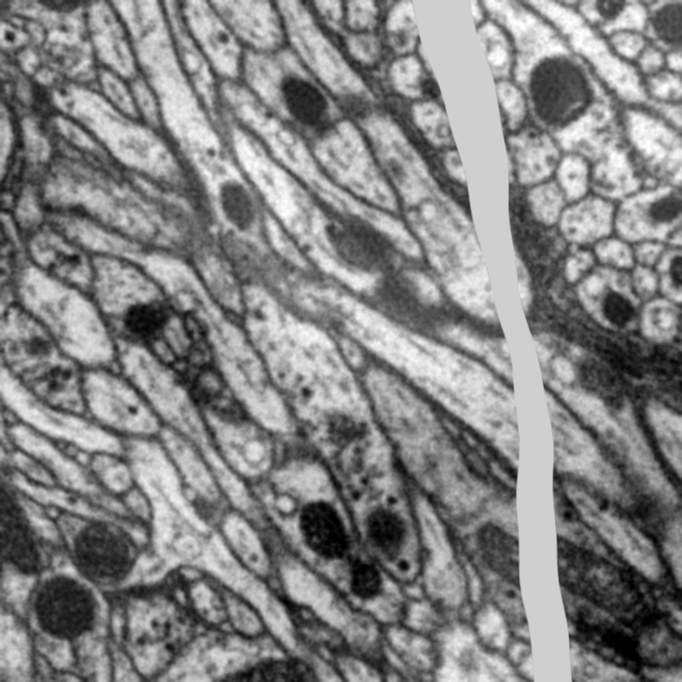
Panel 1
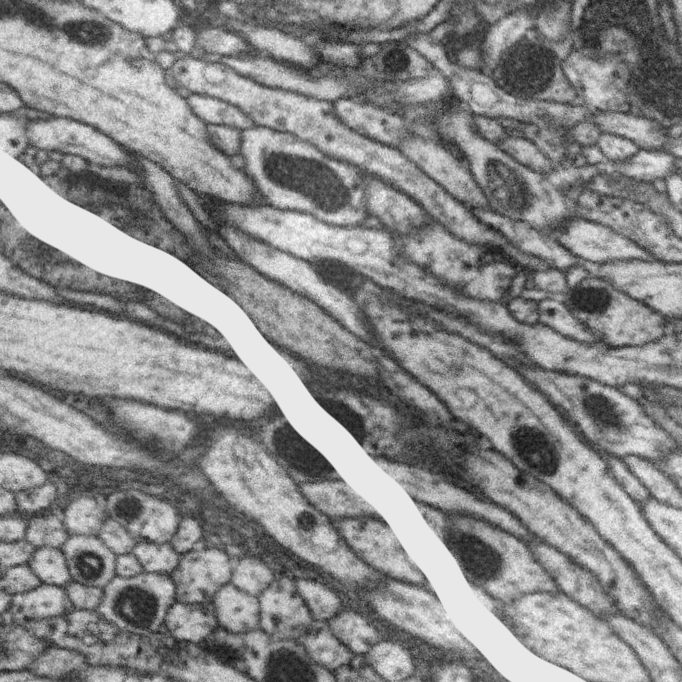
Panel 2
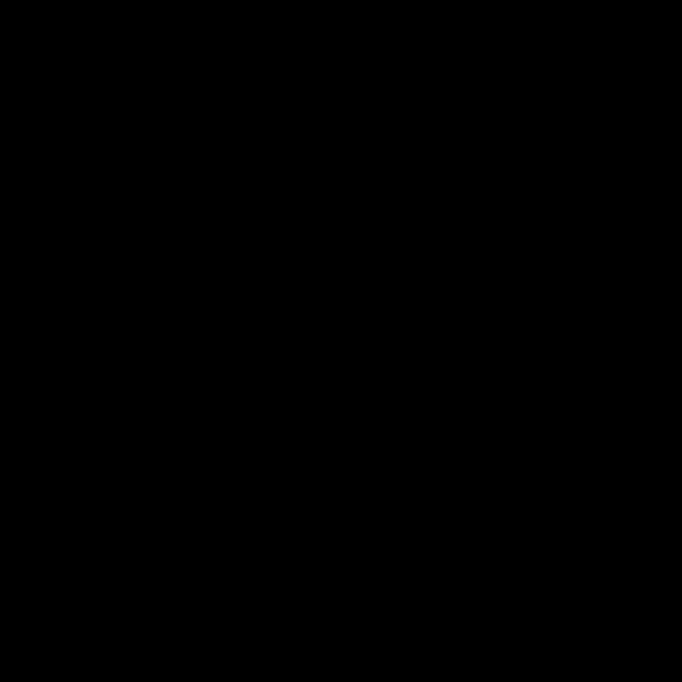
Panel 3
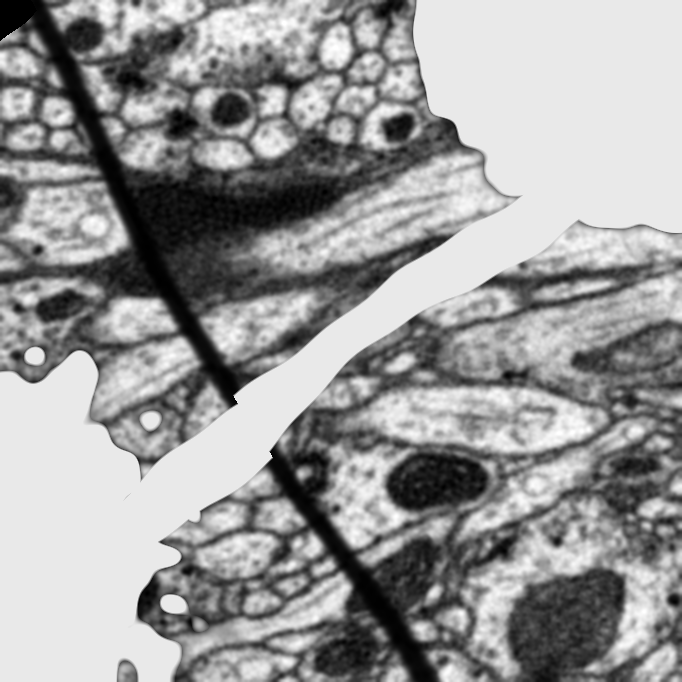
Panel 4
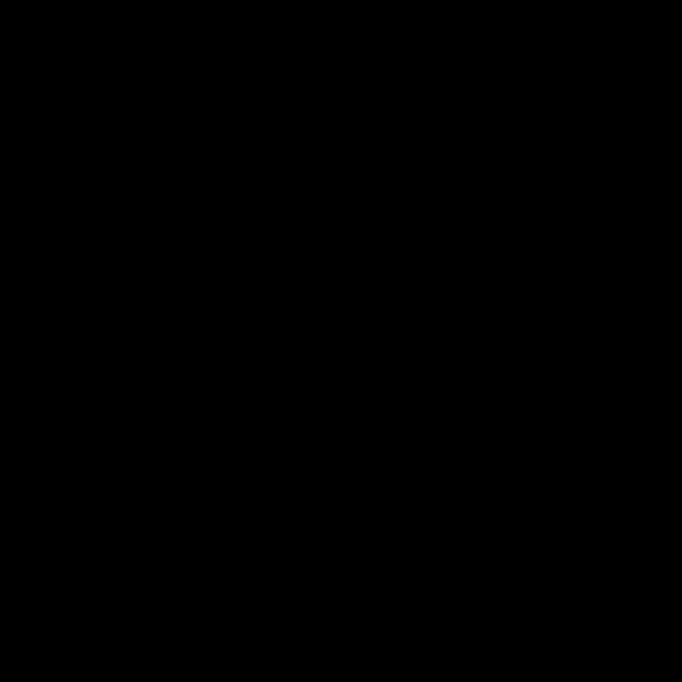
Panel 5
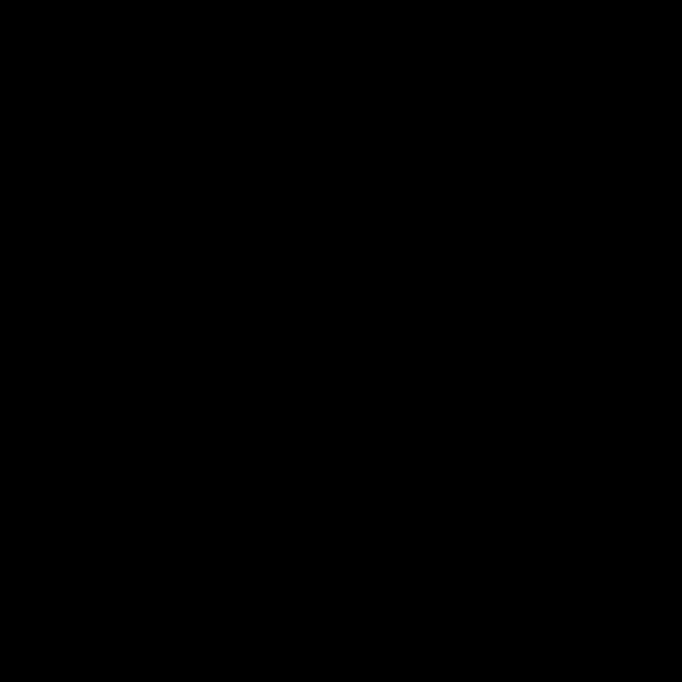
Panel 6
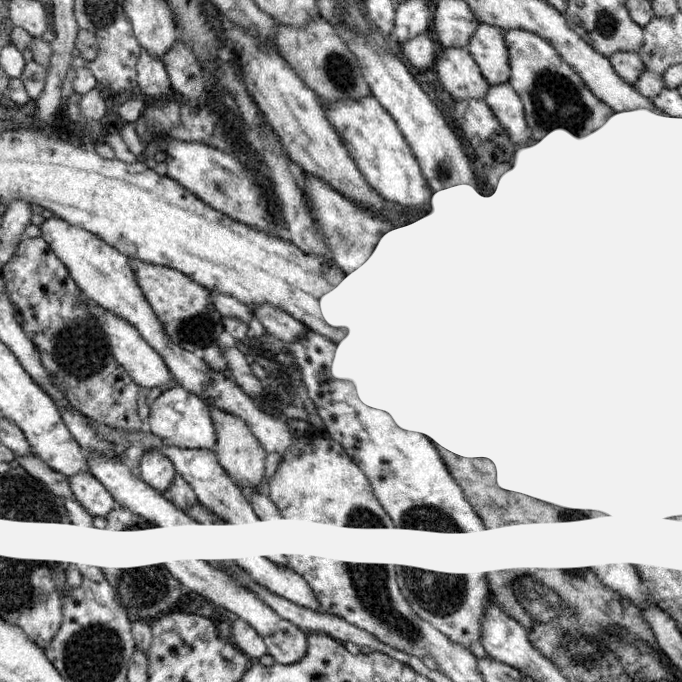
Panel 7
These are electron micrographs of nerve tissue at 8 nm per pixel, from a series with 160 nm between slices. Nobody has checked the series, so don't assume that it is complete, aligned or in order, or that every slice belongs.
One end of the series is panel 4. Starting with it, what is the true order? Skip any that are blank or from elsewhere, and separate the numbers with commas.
4, 7, 1, 2

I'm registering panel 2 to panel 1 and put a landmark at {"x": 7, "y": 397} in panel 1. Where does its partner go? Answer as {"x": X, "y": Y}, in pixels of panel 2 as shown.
{"x": 655, "y": 195}

